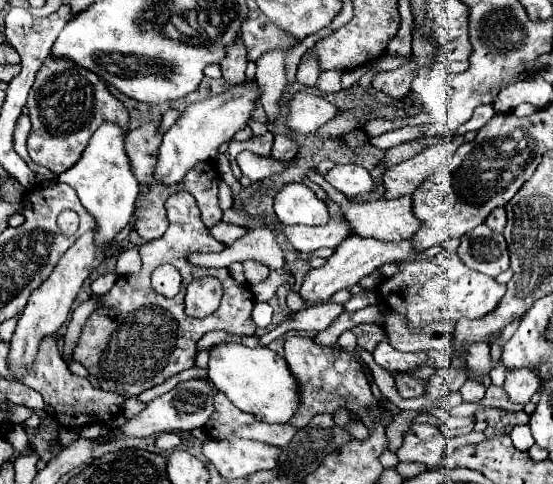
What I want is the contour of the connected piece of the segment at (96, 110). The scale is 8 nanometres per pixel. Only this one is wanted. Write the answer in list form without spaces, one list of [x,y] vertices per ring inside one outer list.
[[[47,56],[47,62],[43,62],[35,76],[25,106],[29,108],[31,118],[31,132],[27,136],[29,156],[35,164],[45,166],[53,174],[61,174],[75,166],[89,138],[103,122],[115,122],[121,130],[129,130],[129,114],[109,92],[107,84],[91,70],[69,62],[67,58]]]

